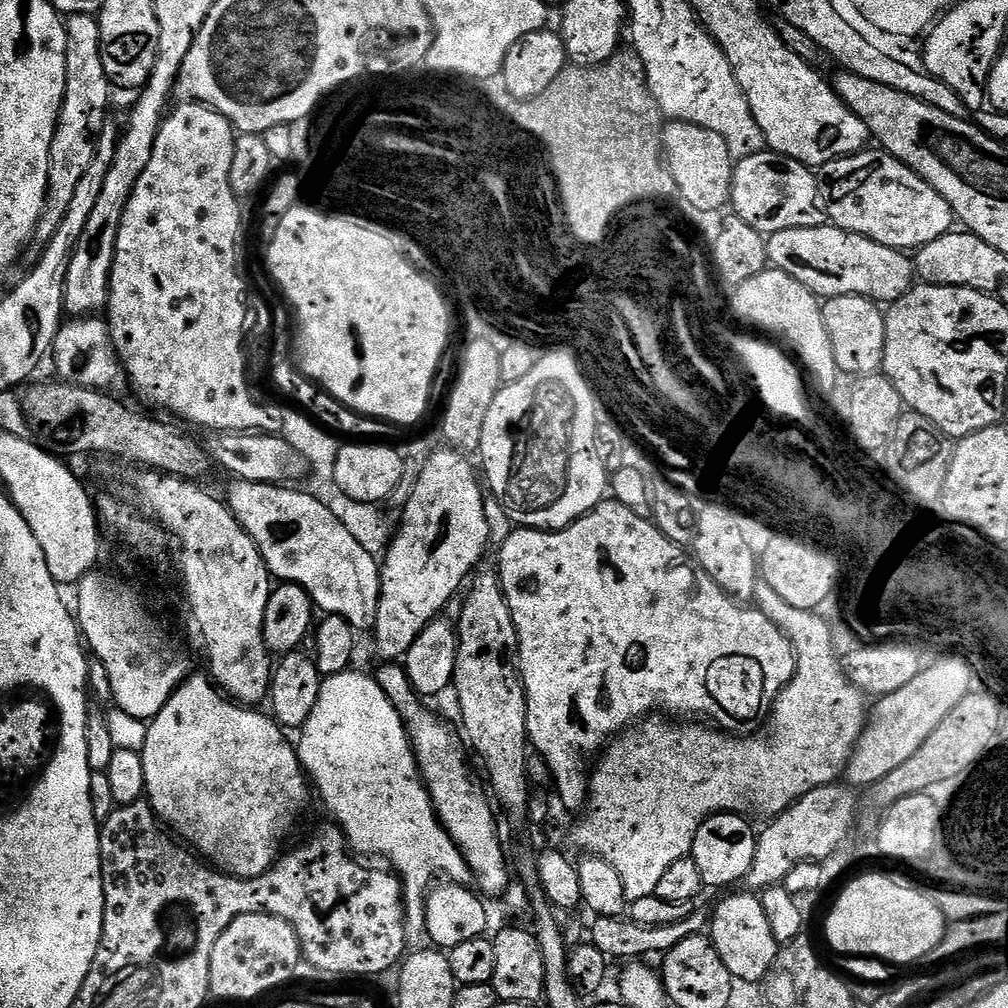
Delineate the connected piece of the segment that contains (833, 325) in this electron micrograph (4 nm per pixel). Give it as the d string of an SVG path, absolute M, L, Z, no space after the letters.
M830 296L823 301L826 334L830 334L830 346L834 346L834 362L841 373L851 378L875 376L884 366L886 346L885 313L874 300L861 296Z

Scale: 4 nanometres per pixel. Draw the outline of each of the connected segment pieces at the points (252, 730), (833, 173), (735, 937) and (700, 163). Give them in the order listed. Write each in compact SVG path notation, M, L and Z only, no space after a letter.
M189 675L184 683L177 688L175 694L166 702L166 706L162 706L162 710L157 716L153 716L147 725L148 733L146 734L145 746L143 751L140 752L142 770L146 770L146 786L144 787L146 800L147 803L151 804L152 811L156 813L157 817L181 841L189 840L189 842L184 842L191 845L209 865L215 866L227 875L236 876L240 880L252 880L272 867L281 855L282 847L280 848L280 843L287 838L288 828L295 826L296 819L303 814L304 807L308 804L310 780L304 771L304 767L300 764L299 756L296 755L293 741L290 742L284 737L287 736L285 729L281 728L267 711L264 711L265 713L256 712L260 710L252 706L241 706L239 703L225 698L218 691L217 685L207 675L204 676Z
M883 150L839 156L818 172L820 202L825 217L836 227L862 234L882 246L915 250L953 231L952 208L914 170Z
M748 890L743 891L737 896L726 897L717 906L716 913L711 913L710 939L722 962L726 962L726 970L730 970L732 979L760 984L776 960L778 945L770 930L770 918L766 918L766 910L762 910L760 896Z
M674 120L668 123L665 123L662 128L662 152L666 157L666 168L670 173L670 180L672 176L671 183L674 185L676 183L675 191L678 193L680 191L680 196L685 200L686 203L689 204L692 208L697 208L700 212L716 212L720 207L727 205L729 203L730 197L732 195L732 169L734 167L734 161L732 155L730 154L730 150L726 146L726 142L722 142L722 138L718 134L714 134L714 130L706 130L702 126L698 126L697 124L687 124L686 122L682 122L681 120Z

